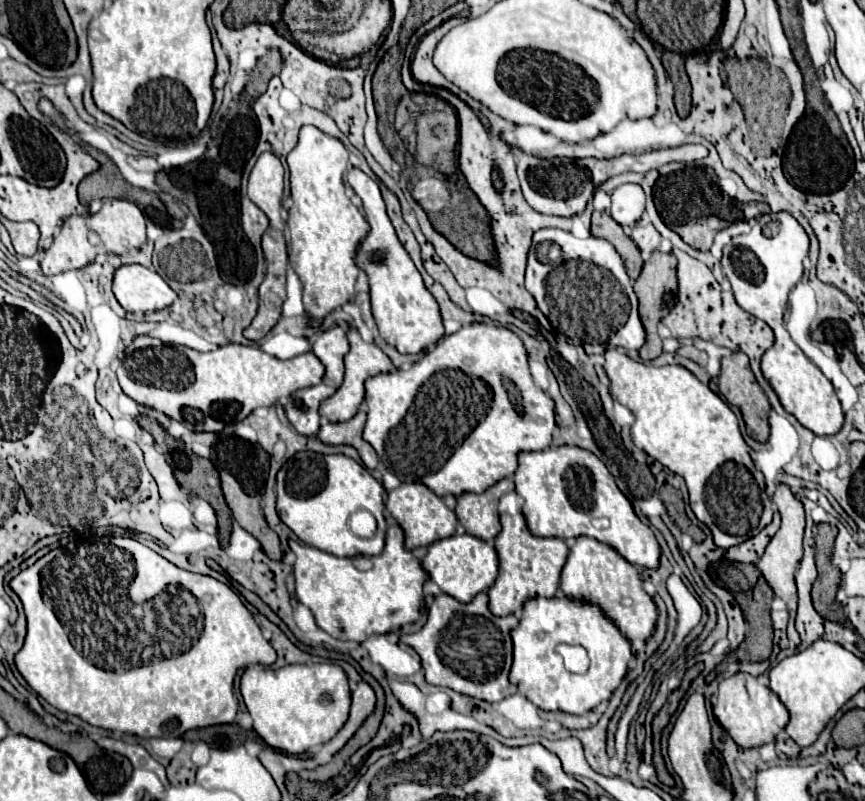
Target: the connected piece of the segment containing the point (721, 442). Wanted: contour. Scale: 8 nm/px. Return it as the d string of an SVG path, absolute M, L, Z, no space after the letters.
M608 349L604 357L606 357L604 369L606 375L610 377L612 395L636 415L636 423L632 425L634 445L646 451L652 459L666 465L670 471L686 479L690 493L690 507L696 513L696 517L712 531L716 547L728 549L732 545L740 545L758 533L758 525L763 529L770 524L773 511L771 500L765 493L764 475L760 471L762 475L762 483L760 483L762 499L760 499L760 489L754 481L752 471L746 465L750 461L750 447L746 445L738 429L738 419L732 413L732 409L714 391L710 391L708 385L700 383L700 379L682 365L664 365L664 367L644 365L616 349Z

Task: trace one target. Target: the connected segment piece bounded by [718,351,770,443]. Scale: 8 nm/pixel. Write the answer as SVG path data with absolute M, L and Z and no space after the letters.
M738 351L738 353L730 353L730 355L722 357L722 371L720 371L720 375L718 375L718 389L720 389L720 393L726 397L728 403L740 407L750 437L756 439L756 441L760 441L760 443L768 441L768 435L770 435L770 427L768 427L770 403L768 403L768 397L764 395L762 387L758 385L756 377L752 375L748 357L746 357L744 353Z

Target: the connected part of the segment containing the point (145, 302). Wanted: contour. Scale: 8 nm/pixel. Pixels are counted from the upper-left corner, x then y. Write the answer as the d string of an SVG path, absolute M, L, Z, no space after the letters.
M122 265L114 275L114 297L130 313L148 313L170 307L178 295L154 269Z

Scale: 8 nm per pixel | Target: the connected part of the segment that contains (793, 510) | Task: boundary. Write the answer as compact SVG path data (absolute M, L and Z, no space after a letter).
M778 485L772 501L778 505L780 517L782 517L782 525L778 529L778 533L772 537L772 541L768 543L764 555L760 557L760 561L756 563L756 567L762 571L764 579L768 581L768 585L772 587L772 591L776 593L776 597L784 599L788 603L788 611L790 611L790 623L788 623L788 639L792 645L800 645L800 635L794 629L794 615L796 615L796 583L794 583L794 573L798 569L798 563L802 559L802 535L804 535L804 507L802 503L792 495L792 491L786 485Z

